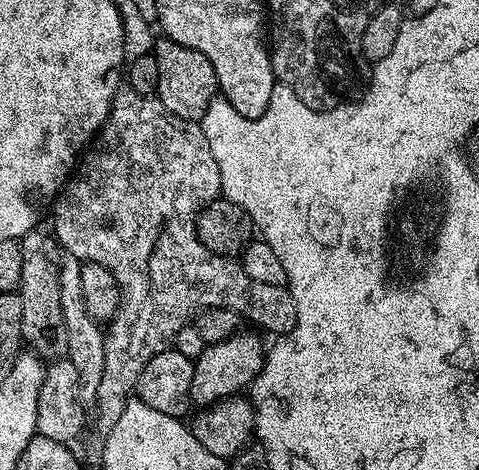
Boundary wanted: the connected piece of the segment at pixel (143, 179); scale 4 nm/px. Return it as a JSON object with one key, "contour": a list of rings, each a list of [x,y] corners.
{"contour":[[[129,86],[119,87],[117,94],[114,95],[108,118],[102,123],[102,128],[92,143],[85,149],[84,155],[79,159],[72,175],[63,184],[62,191],[58,193],[58,198],[52,205],[52,213],[54,212],[52,235],[54,239],[69,255],[75,256],[83,262],[96,262],[109,270],[116,278],[122,295],[122,304],[118,307],[118,312],[110,320],[104,332],[106,338],[104,342],[104,378],[100,378],[100,390],[96,405],[99,433],[108,433],[112,430],[112,426],[116,426],[116,418],[120,418],[120,414],[126,408],[127,400],[131,399],[132,393],[137,389],[140,370],[144,370],[144,366],[152,358],[156,358],[156,354],[171,347],[178,331],[186,324],[191,323],[201,309],[227,308],[238,313],[239,317],[246,319],[247,316],[252,323],[259,324],[263,328],[263,330],[261,329],[263,333],[285,334],[296,326],[296,302],[292,298],[289,287],[268,286],[265,282],[256,282],[252,278],[248,278],[248,274],[244,274],[241,263],[224,256],[217,256],[198,241],[198,214],[213,200],[219,199],[221,191],[220,166],[216,166],[216,158],[212,158],[212,150],[204,138],[201,123],[176,118],[176,114],[169,112],[159,102],[157,95],[145,96],[136,94],[136,90],[132,90]]]}

